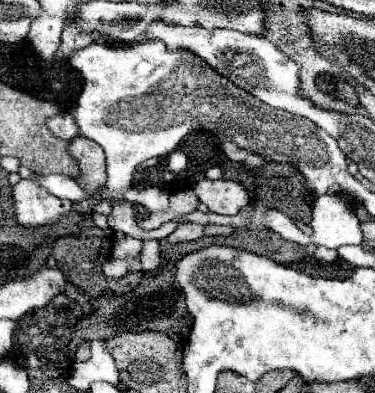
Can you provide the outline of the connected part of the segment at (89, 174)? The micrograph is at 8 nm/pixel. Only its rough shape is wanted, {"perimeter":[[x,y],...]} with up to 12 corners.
{"perimeter":[[76,137],[68,153],[80,167],[76,183],[94,193],[106,181],[102,147]]}

